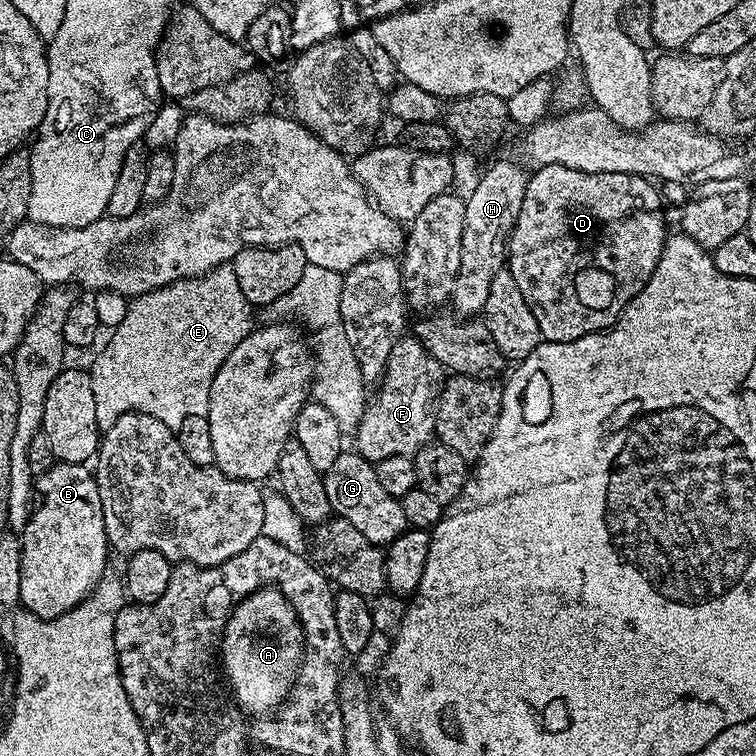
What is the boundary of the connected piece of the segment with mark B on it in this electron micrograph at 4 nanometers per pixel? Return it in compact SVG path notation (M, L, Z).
M55 463L52 468L46 470L41 476L35 477L34 480L34 499L32 501L32 516L28 520L28 525L23 530L20 541L20 561L22 562L22 582L20 583L20 603L27 611L34 613L38 618L43 620L53 620L62 614L66 614L71 608L76 608L81 601L87 599L89 593L96 588L96 583L103 579L106 574L104 566L110 557L110 545L106 526L104 525L104 511L102 510L102 498L98 490L93 469L88 464L61 464Z

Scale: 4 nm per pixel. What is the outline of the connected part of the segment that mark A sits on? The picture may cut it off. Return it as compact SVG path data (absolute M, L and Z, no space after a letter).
M269 586L259 588L237 604L219 646L222 676L244 712L275 713L287 701L304 659L304 626L282 593Z

